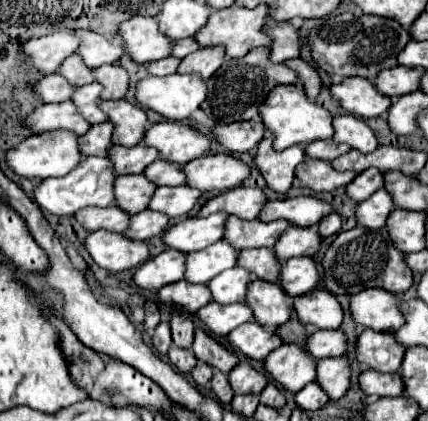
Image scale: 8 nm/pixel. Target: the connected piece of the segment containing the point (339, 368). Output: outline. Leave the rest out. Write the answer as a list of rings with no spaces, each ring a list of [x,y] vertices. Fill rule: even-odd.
[[[346,357],[316,361],[316,379],[330,399],[340,399],[350,387],[350,365]]]

